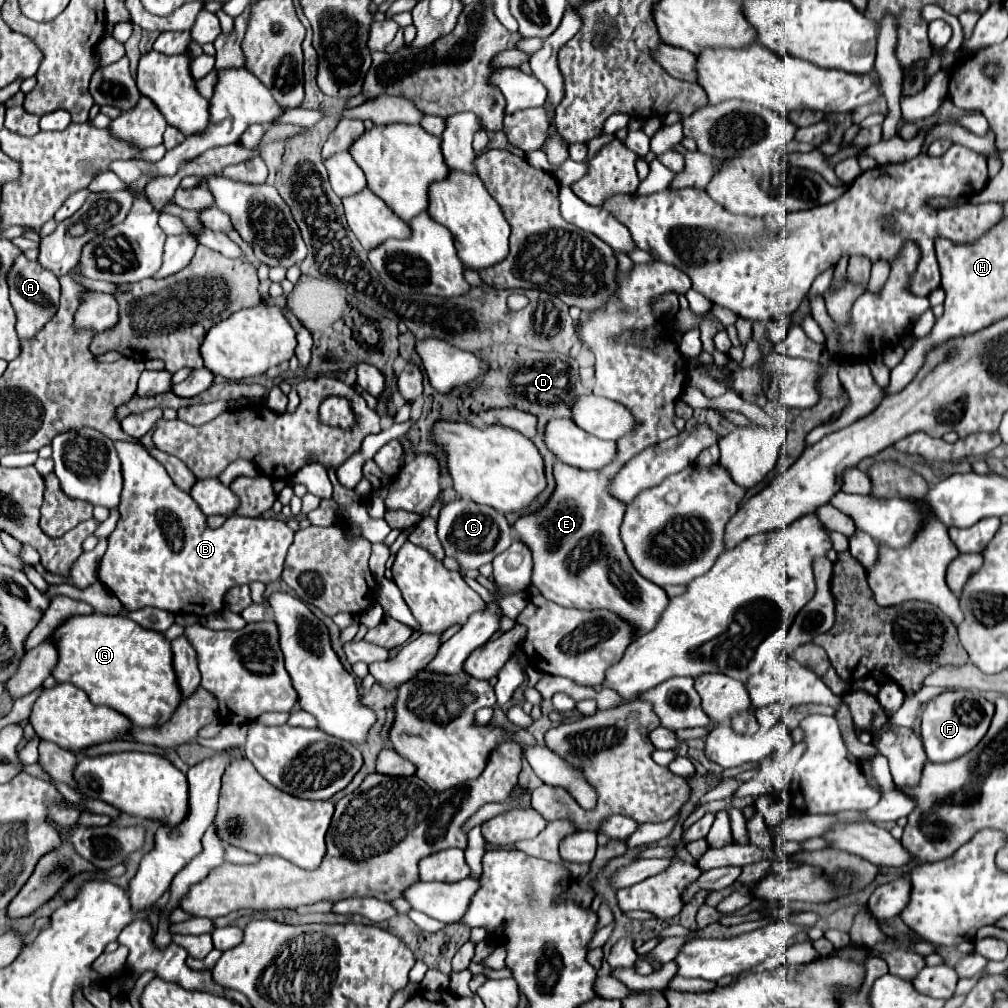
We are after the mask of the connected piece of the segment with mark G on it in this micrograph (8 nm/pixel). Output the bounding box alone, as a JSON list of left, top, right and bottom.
[50,615,180,727]

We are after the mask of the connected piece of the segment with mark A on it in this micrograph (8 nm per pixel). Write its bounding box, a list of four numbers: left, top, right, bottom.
[6,255,60,337]

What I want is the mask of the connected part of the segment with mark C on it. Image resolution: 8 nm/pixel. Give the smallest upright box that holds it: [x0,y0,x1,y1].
[438,499,512,577]

